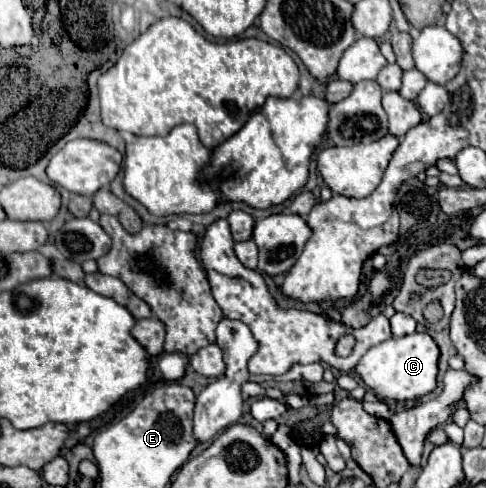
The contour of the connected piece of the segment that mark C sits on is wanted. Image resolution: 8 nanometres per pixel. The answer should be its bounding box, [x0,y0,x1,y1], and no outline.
[356,333,440,401]

